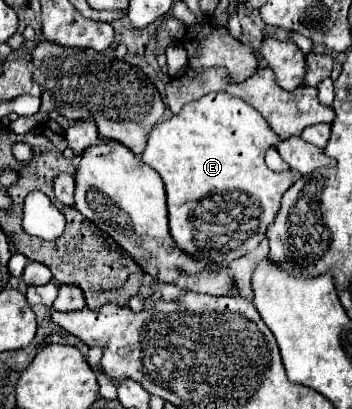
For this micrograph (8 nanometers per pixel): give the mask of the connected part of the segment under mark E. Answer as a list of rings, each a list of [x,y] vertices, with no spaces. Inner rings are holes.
[[[223,91],[209,93],[187,103],[181,113],[151,129],[141,161],[153,167],[165,181],[171,235],[179,249],[197,259],[221,263],[235,261],[259,245],[267,227],[275,219],[275,213],[279,211],[281,195],[293,183],[291,171],[275,173],[265,165],[265,153],[273,143],[279,143],[279,137],[269,129],[261,113]],[[243,197],[247,197],[251,205],[259,205],[259,217],[255,217],[255,225],[251,225],[251,229],[235,229],[235,225],[231,225],[231,209],[243,209]]]

